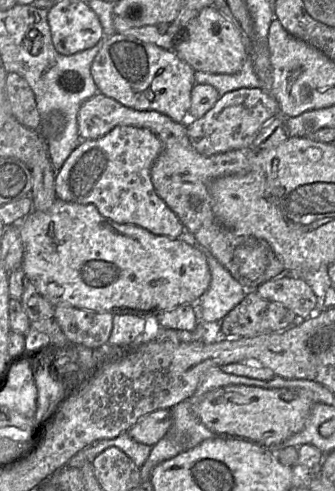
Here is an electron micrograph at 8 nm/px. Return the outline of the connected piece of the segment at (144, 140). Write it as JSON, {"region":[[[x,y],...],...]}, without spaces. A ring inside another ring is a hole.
{"region":[[[117,126],[97,140],[81,140],[56,172],[56,196],[65,202],[93,204],[102,215],[119,224],[141,226],[156,235],[184,238],[186,231],[183,224],[157,194],[152,182],[151,168],[161,151],[161,141],[150,130],[131,126]]]}

